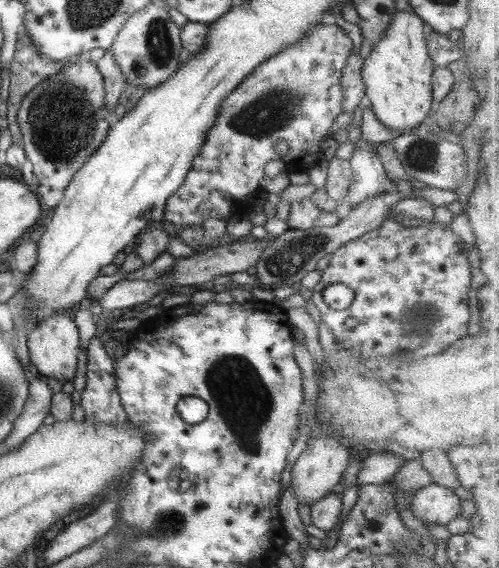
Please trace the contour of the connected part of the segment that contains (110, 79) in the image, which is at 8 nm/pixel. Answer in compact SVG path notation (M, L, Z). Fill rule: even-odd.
M108 51L105 52L101 59L95 61L95 67L103 78L104 107L113 119L114 107L116 107L120 93L125 91L126 83L123 73L120 73L118 65L112 60L112 55Z

